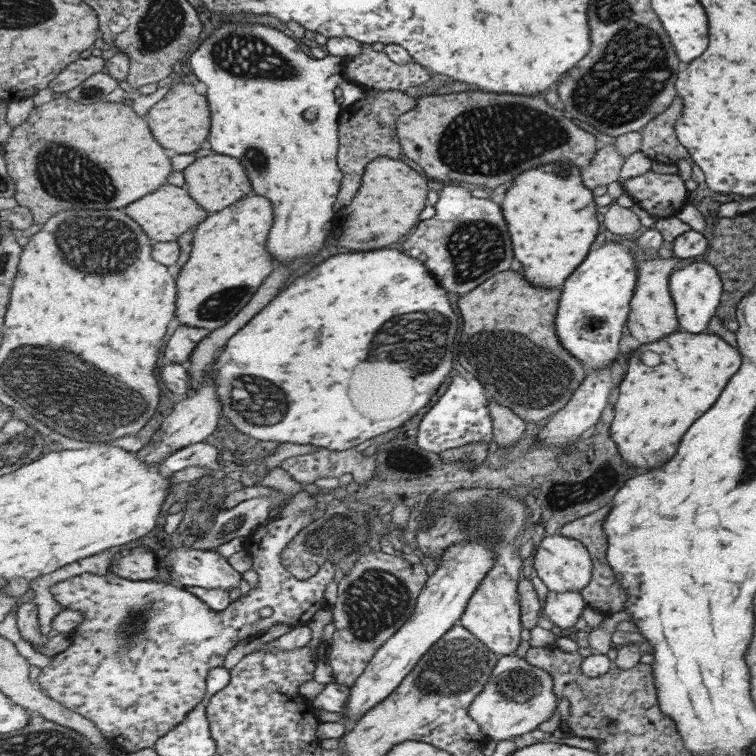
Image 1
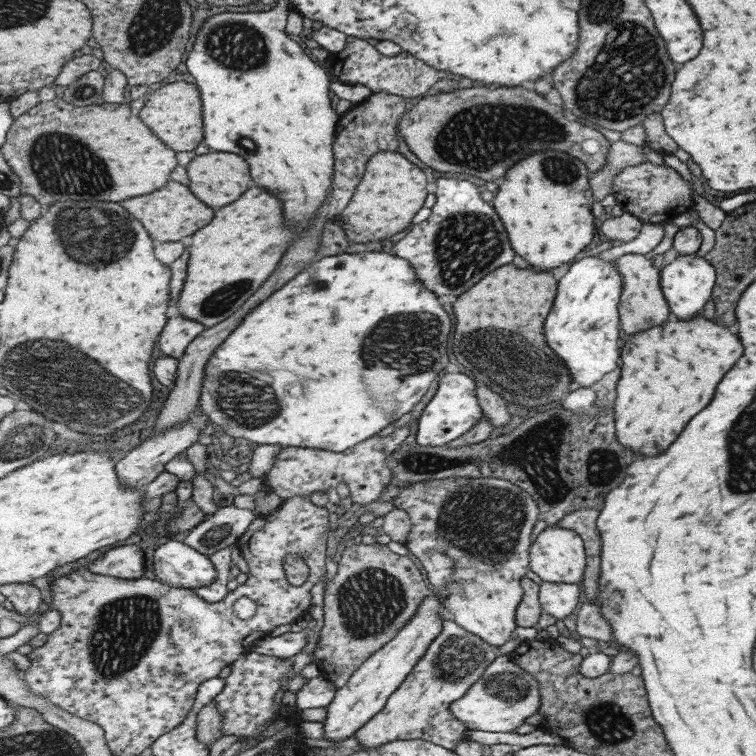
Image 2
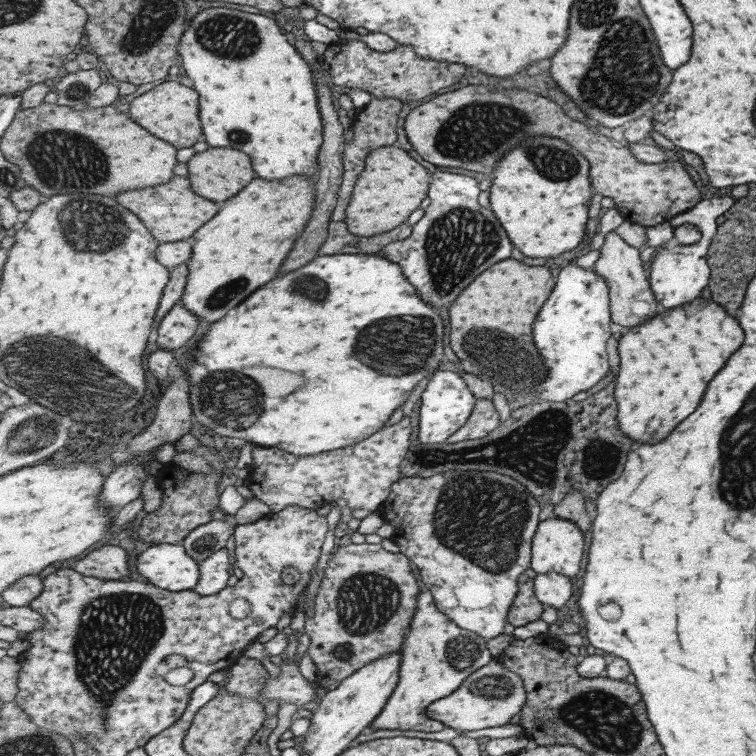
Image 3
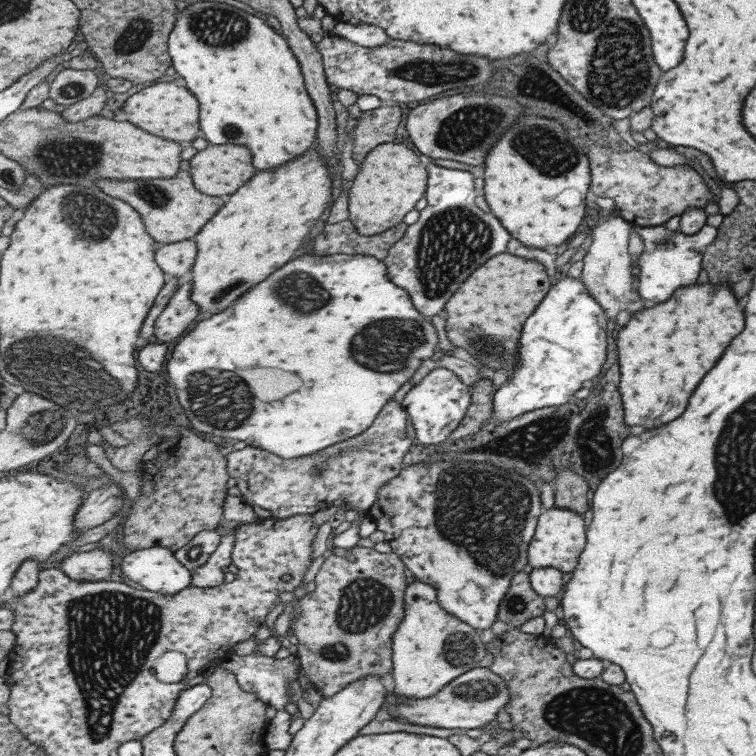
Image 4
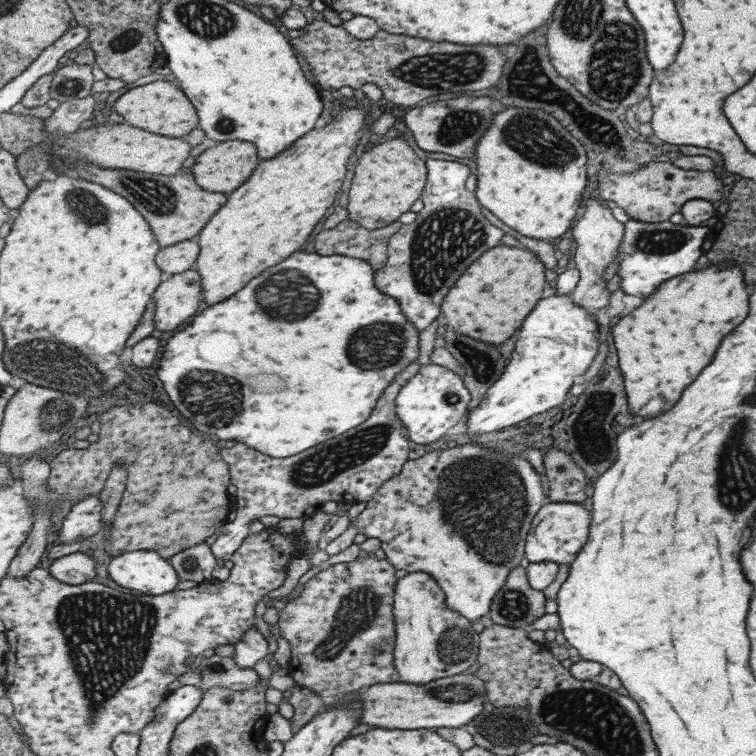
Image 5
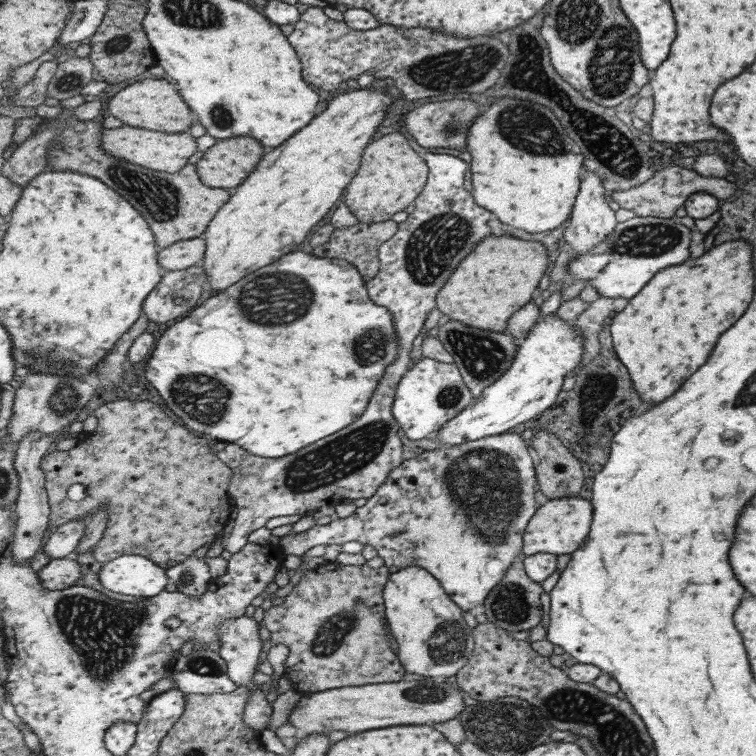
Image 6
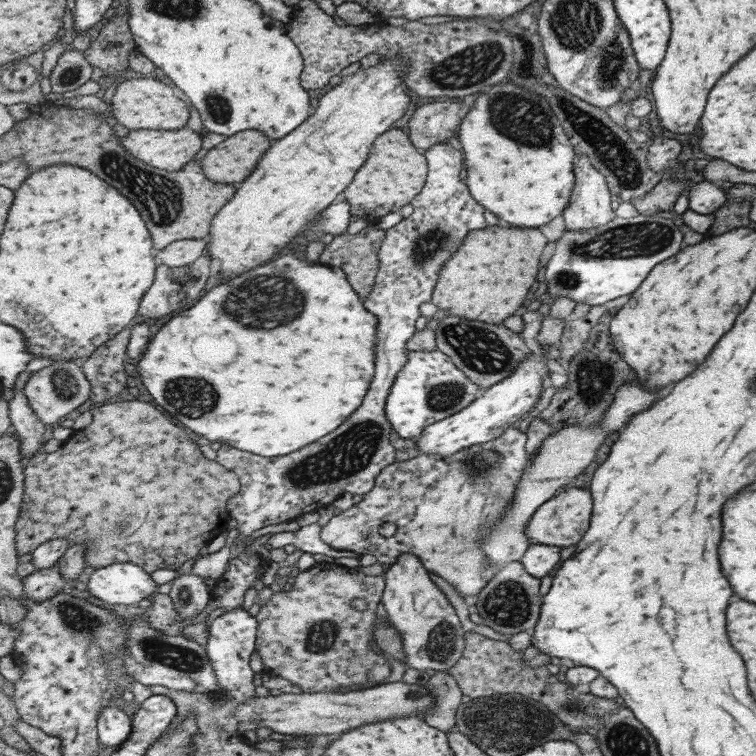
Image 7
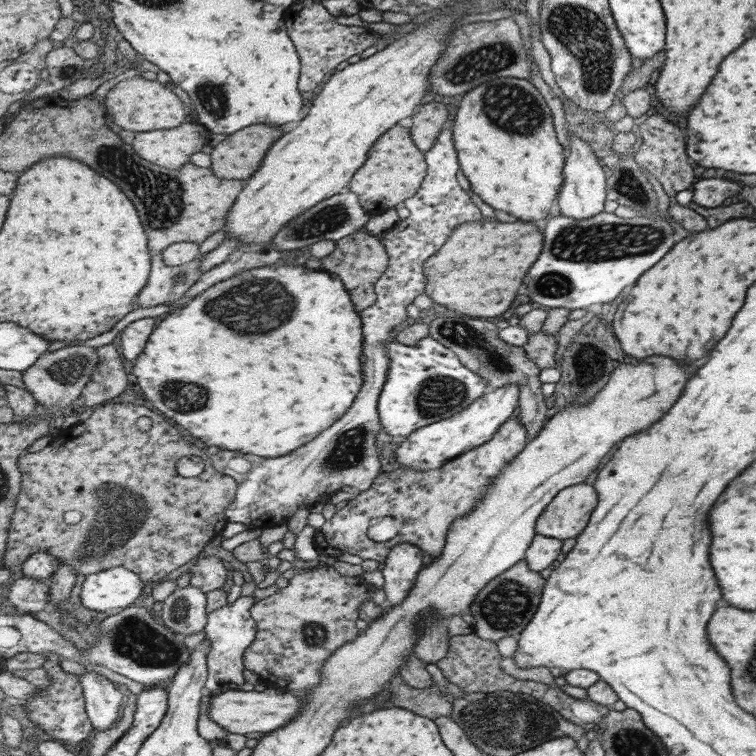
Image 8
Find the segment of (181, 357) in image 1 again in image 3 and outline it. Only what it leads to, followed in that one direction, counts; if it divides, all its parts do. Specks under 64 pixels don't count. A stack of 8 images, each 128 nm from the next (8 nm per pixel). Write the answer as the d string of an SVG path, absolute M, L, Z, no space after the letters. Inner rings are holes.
M179 301L168 313L165 318L161 318L161 326L157 326L155 333L158 335L158 345L161 349L175 350L185 346L197 332L201 320L195 316L184 302Z

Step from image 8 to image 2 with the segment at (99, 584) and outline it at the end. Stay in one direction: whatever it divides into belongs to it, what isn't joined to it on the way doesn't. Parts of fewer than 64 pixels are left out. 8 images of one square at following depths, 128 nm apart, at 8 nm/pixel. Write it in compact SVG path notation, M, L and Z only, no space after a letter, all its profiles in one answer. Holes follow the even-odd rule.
M167 540L152 556L154 574L168 585L196 590L216 582L218 570L211 557L183 541Z

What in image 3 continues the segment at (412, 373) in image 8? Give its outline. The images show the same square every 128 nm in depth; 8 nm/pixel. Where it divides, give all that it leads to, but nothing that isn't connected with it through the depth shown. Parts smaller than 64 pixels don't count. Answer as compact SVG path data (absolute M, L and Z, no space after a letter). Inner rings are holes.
M437 370L421 394L418 436L423 444L441 444L456 434L476 410L477 398L469 388L468 381L459 372Z

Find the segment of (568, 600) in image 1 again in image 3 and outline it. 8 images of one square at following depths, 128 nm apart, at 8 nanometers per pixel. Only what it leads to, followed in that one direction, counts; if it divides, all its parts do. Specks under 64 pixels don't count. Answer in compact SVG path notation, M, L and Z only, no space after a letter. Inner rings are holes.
M556 572L537 574L536 595L546 606L552 606L556 610L563 606L571 596L570 579Z

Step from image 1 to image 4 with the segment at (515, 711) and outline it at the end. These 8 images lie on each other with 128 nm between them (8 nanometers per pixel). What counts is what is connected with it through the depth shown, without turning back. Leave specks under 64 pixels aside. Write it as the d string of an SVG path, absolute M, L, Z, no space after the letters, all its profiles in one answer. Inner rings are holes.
M490 666L477 667L466 672L460 679L453 681L437 696L421 699L405 699L405 702L397 702L397 696L390 695L382 711L383 718L391 714L391 718L401 718L411 724L421 726L435 726L435 728L449 728L464 730L470 728L481 728L492 723L497 718L501 708L506 710L509 706L509 681L498 676Z

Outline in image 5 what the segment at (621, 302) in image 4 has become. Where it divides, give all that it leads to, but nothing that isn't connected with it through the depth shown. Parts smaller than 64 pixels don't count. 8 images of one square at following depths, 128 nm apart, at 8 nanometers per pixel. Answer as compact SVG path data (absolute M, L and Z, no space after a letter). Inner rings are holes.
M587 198L582 205L582 213L578 215L573 232L569 232L569 239L573 242L572 264L578 270L578 281L575 288L568 294L581 308L594 310L607 307L611 300L611 292L605 289L605 281L601 279L603 270L615 260L619 243L621 242L623 224L611 216L609 208L601 206L597 198Z

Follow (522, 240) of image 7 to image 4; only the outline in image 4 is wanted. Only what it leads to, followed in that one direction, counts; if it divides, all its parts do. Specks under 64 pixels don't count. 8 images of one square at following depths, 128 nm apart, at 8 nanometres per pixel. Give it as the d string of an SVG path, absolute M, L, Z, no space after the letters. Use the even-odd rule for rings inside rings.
M507 252L501 256L495 256L493 260L489 260L489 264L485 264L473 276L469 276L469 280L465 282L461 292L457 292L457 296L453 296L453 300L449 300L446 328L446 332L449 332L448 339L453 340L453 344L457 344L459 348L473 352L475 357L482 362L481 366L493 371L499 370L499 368L505 369L508 378L511 378L520 362L520 338L521 335L524 335L521 334L523 324L527 322L527 318L531 314L536 312L548 292L549 274L543 264L539 264L535 260L519 258L519 256L513 256Z

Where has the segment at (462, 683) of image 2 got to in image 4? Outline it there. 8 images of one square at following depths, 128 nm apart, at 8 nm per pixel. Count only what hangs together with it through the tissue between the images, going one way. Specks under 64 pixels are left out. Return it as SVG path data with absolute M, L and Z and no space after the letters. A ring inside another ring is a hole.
M415 578L408 586L405 593L407 601L406 617L400 624L399 630L395 634L393 653L393 678L395 688L393 695L397 696L397 702L403 704L405 699L421 699L437 696L453 681L460 679L466 672L472 671L479 666L479 662L487 656L488 648L481 638L481 633L474 626L467 624L458 616L447 612L438 599L438 590L429 583Z

